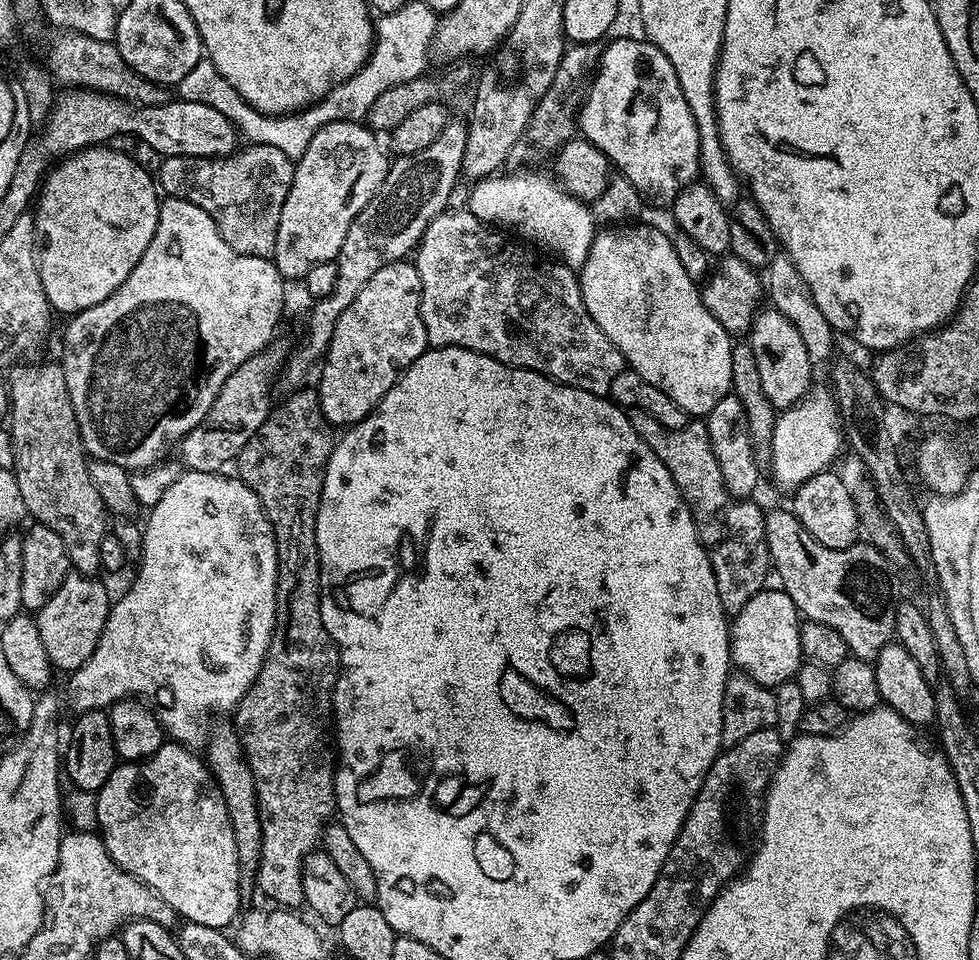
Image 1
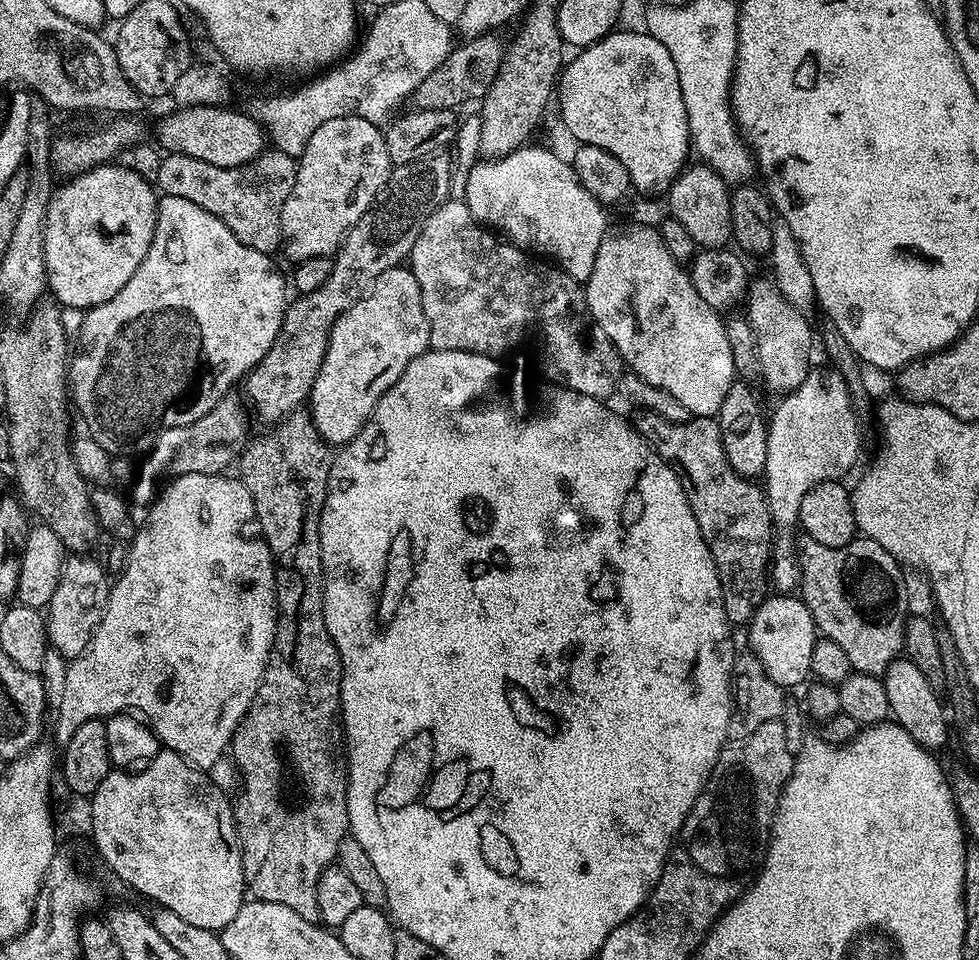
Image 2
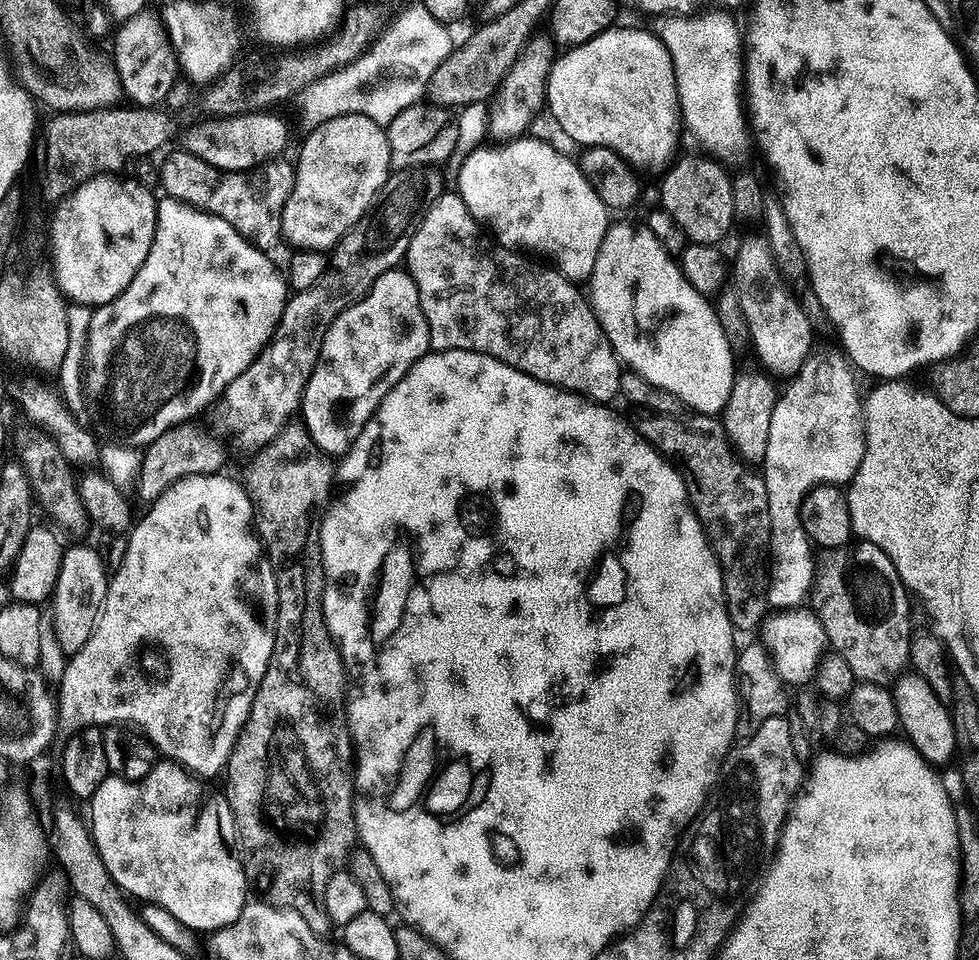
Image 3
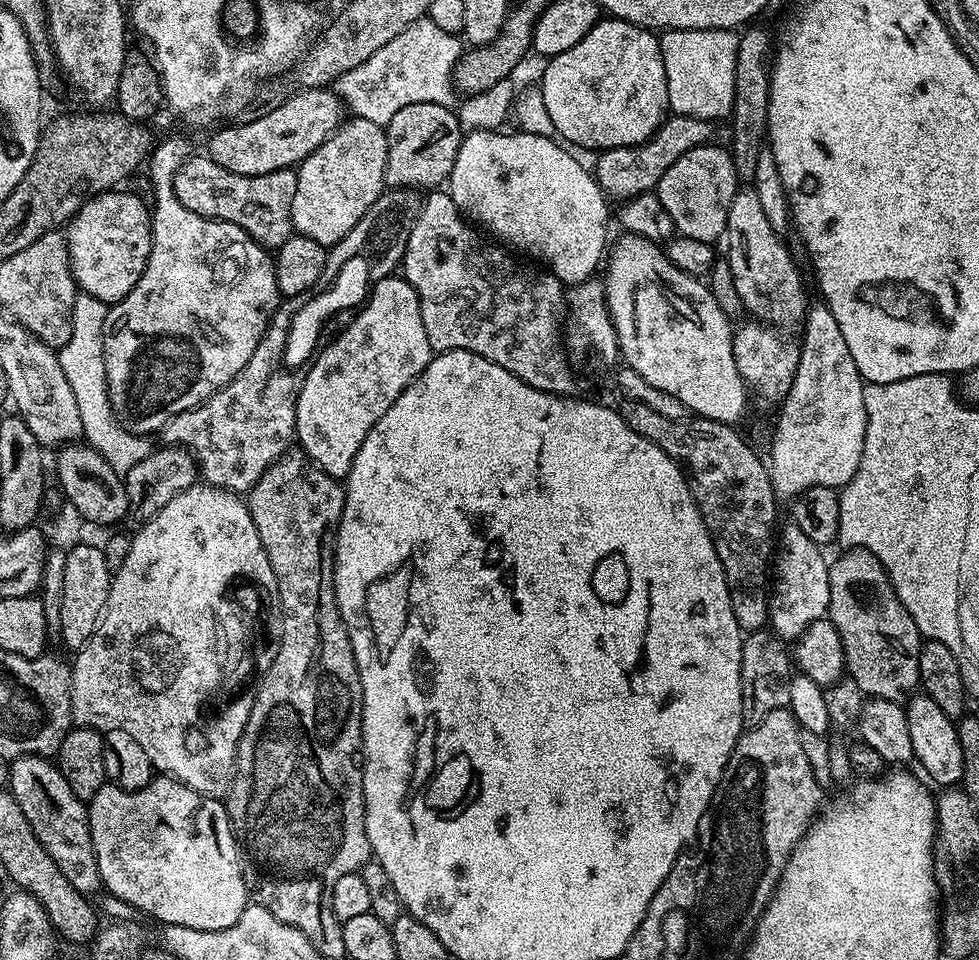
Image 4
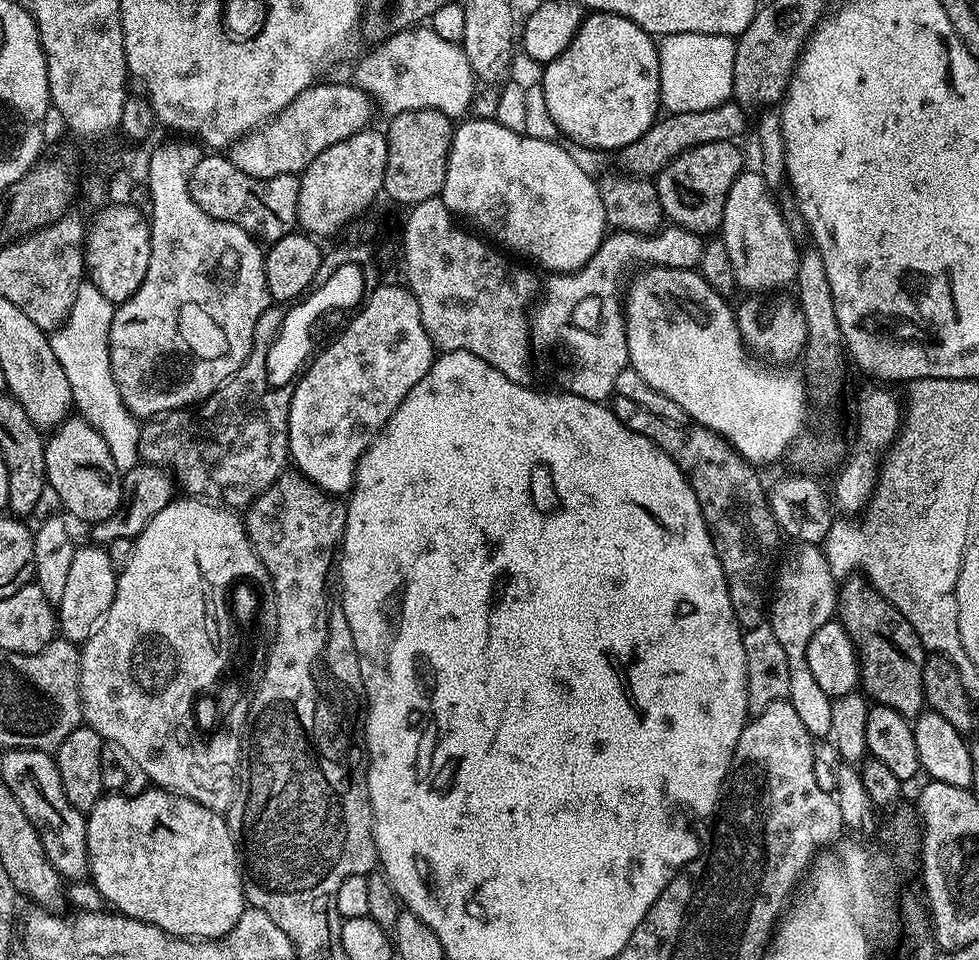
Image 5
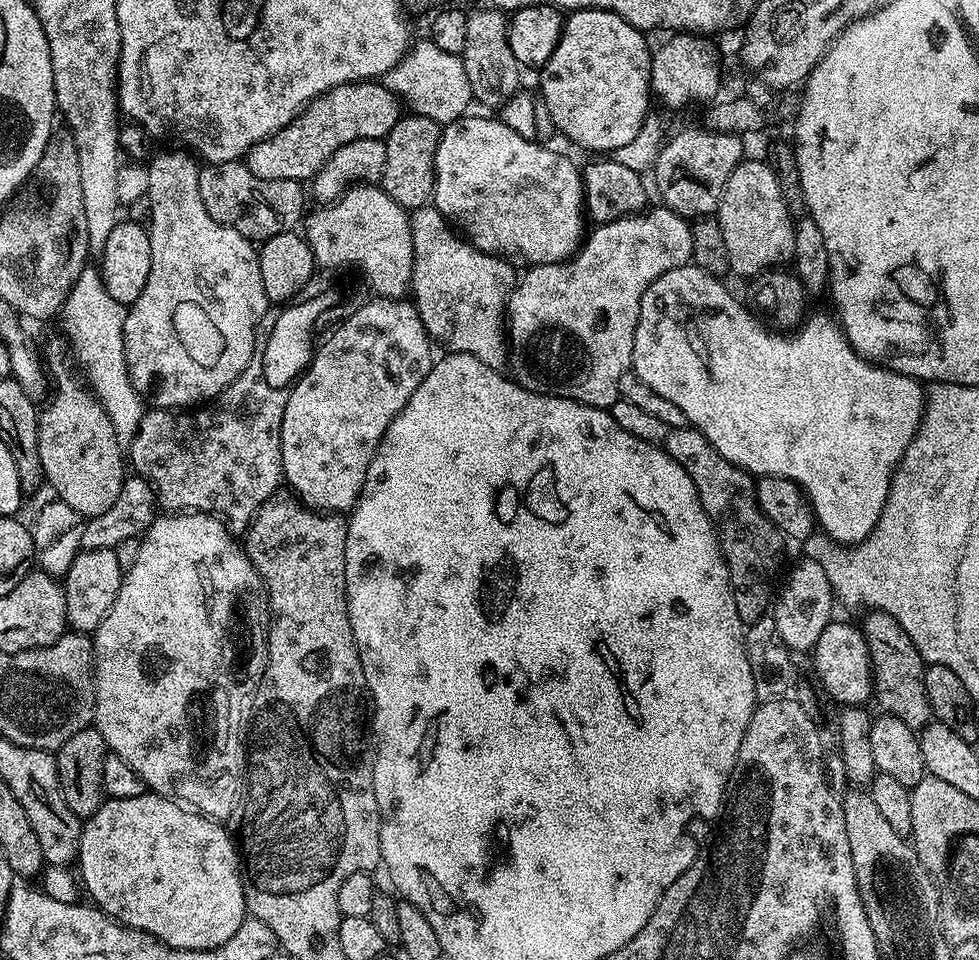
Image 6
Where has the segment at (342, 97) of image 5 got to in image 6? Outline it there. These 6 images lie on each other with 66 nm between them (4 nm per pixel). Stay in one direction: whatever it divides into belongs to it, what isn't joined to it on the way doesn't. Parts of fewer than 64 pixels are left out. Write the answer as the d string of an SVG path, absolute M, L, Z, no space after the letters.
M357 82L332 88L317 100L310 101L308 107L282 130L250 149L246 157L250 174L271 180L311 181L334 150L342 150L346 142L358 142L362 138L383 140L388 136L400 120L400 106L402 100L380 82Z

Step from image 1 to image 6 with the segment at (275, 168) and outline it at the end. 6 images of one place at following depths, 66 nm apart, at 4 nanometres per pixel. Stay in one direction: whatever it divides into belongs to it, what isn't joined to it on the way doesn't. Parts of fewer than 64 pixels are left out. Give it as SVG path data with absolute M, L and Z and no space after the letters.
M231 160L221 164L205 163L200 170L198 178L198 190L202 194L202 206L218 222L238 230L245 238L253 242L263 242L274 238L274 234L293 231L301 223L305 215L304 192L299 180L271 180L270 178L258 178L258 174L250 174L247 163L240 160Z

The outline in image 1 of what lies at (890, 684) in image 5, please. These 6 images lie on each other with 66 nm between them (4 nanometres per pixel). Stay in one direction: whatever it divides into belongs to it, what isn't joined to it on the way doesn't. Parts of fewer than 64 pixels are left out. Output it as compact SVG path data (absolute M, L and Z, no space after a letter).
M787 507L765 511L764 529L766 530L766 546L771 567L780 575L779 587L794 602L801 617L805 621L822 626L830 626L830 630L838 630L842 634L842 642L846 642L849 653L860 660L875 661L876 655L885 646L893 643L896 627L894 614L898 603L896 584L892 581L894 565L879 552L873 544L857 542L842 550L830 550L830 546L822 546L802 522Z

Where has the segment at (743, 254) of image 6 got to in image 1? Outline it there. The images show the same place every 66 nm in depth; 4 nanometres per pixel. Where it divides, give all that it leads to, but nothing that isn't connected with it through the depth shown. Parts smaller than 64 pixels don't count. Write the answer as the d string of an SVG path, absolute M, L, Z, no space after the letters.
M771 306L761 307L752 319L750 343L754 350L754 362L758 362L762 390L775 408L783 410L798 403L808 389L813 387L814 361L810 354L806 354L802 334L798 334L798 326L794 326L794 322L790 322L790 318L786 318L778 309Z

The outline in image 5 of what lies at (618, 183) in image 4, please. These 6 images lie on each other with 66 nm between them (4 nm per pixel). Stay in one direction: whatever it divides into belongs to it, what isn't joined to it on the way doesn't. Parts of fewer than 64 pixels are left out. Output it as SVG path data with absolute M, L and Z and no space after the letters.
M731 100L713 110L676 112L665 115L666 118L659 117L642 138L621 149L620 156L625 167L623 169L631 175L644 178L659 175L661 169L675 157L696 145L705 145L706 142L737 141L746 130L746 116L747 111Z

